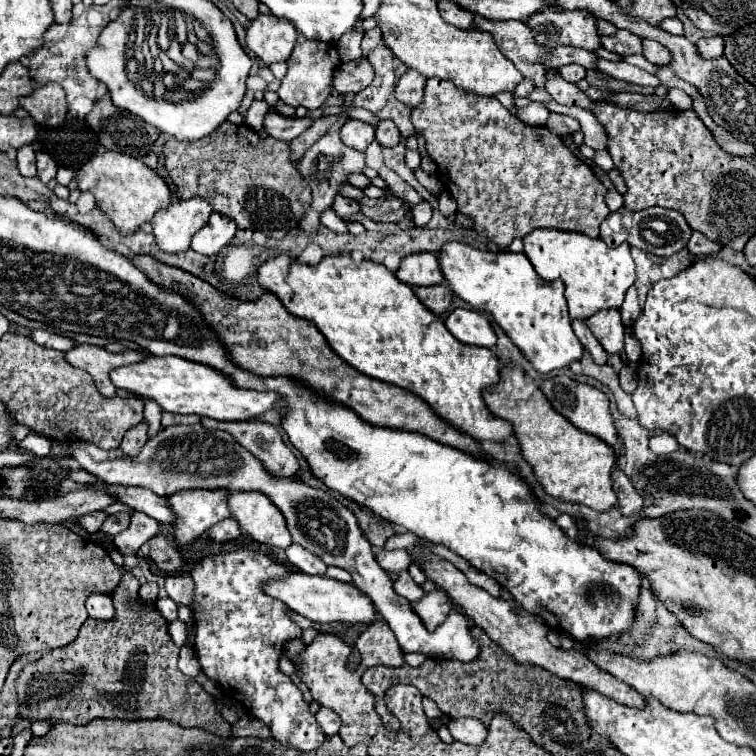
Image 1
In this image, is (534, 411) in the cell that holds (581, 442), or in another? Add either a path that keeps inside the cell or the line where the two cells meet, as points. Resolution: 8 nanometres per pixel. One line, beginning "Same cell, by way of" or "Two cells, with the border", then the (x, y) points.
Same cell, by way of (574, 436)

